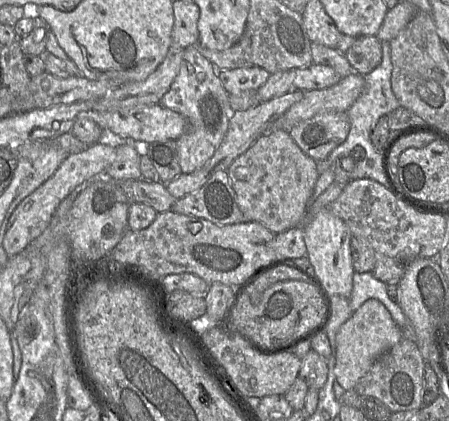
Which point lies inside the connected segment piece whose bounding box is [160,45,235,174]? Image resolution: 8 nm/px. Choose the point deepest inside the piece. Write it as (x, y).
(196, 93)

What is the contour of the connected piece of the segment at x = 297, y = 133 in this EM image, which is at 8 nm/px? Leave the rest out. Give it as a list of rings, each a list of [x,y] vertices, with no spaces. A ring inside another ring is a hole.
[[[327,112],[298,123],[289,133],[304,153],[320,162],[346,140],[349,130],[348,112]]]

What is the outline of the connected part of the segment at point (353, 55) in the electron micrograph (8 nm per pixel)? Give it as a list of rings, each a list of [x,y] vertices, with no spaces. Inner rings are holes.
[[[360,36],[355,38],[354,43],[346,51],[345,57],[355,73],[365,76],[381,63],[381,42],[377,36]]]

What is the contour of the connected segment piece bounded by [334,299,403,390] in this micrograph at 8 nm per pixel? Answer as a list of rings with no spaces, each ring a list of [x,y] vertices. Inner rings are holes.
[[[368,299],[342,324],[336,334],[334,351],[336,381],[345,390],[353,390],[375,360],[402,338],[402,329],[395,323],[384,304],[377,299]]]

